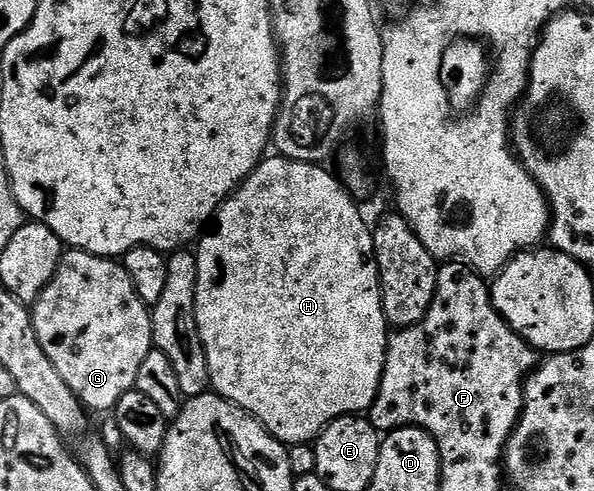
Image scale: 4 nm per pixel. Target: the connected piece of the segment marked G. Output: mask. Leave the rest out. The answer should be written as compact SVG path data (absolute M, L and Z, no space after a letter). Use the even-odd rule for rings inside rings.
M82 249L62 252L51 283L31 307L31 316L39 347L89 411L108 414L127 391L136 389L139 367L155 348L150 306L139 299L124 264Z

